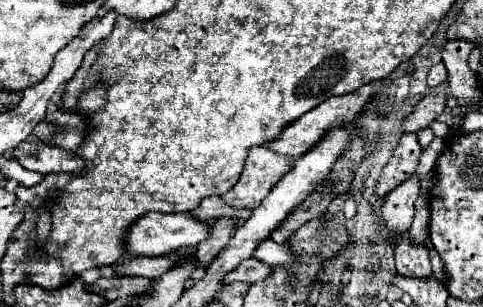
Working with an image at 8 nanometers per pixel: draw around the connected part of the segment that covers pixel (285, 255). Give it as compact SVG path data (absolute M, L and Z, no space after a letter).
M265 239L261 245L257 245L257 249L253 251L253 259L267 265L283 265L283 267L291 267L295 263L295 257L289 253L287 245L277 245L271 239Z

